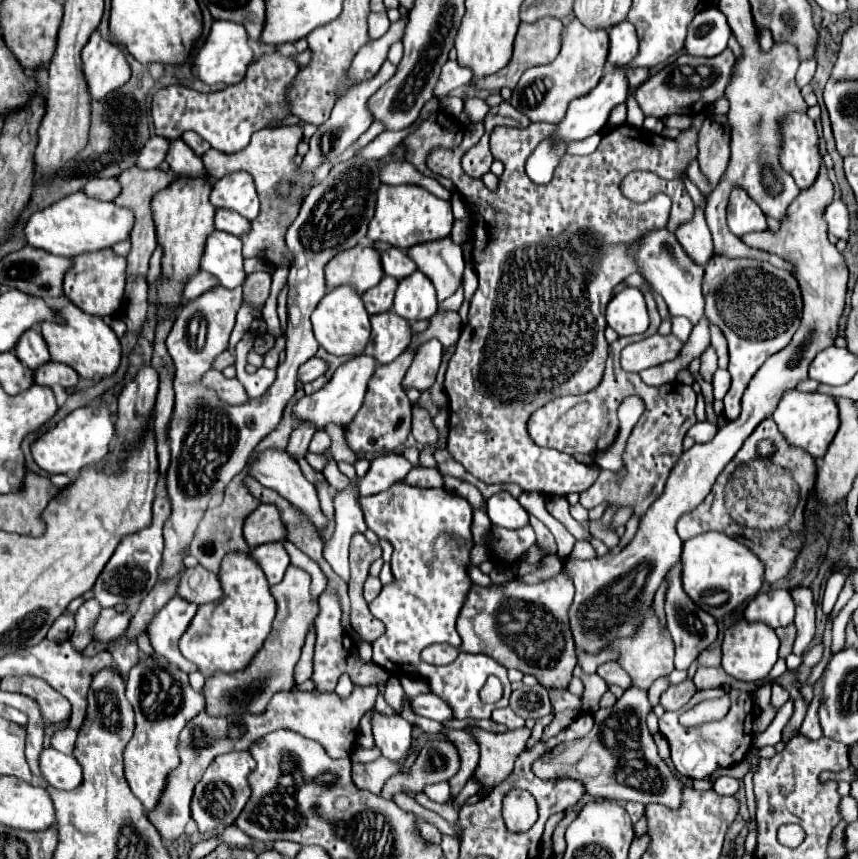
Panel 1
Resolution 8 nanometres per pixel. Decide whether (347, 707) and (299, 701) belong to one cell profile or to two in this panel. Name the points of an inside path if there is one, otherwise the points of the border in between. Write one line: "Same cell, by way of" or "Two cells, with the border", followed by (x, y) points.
Same cell, by way of (323, 704)

